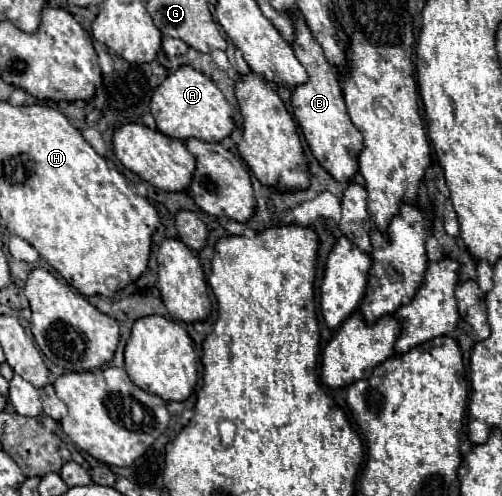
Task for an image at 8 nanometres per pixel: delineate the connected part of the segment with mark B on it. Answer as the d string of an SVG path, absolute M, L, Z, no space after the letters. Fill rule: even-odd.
M294 18L296 24L296 40L292 44L296 58L308 72L308 82L298 86L292 92L292 106L294 106L294 116L304 132L304 138L320 162L320 166L338 182L350 182L358 174L358 156L364 148L362 134L352 126L352 120L348 118L340 80L336 70L326 62L320 44L314 40L310 34L304 18Z

